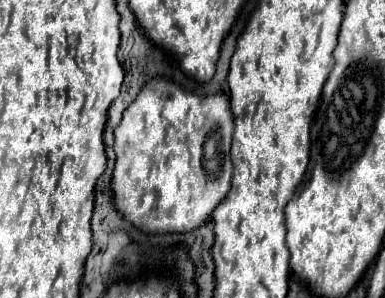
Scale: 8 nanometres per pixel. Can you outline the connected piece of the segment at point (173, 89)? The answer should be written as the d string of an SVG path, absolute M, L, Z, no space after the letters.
M153 77L147 81L137 99L123 113L121 123L115 127L115 171L111 179L115 207L135 227L145 233L183 233L193 231L205 223L213 209L223 201L231 185L231 135L233 113L229 99L223 93L201 95L165 79Z

